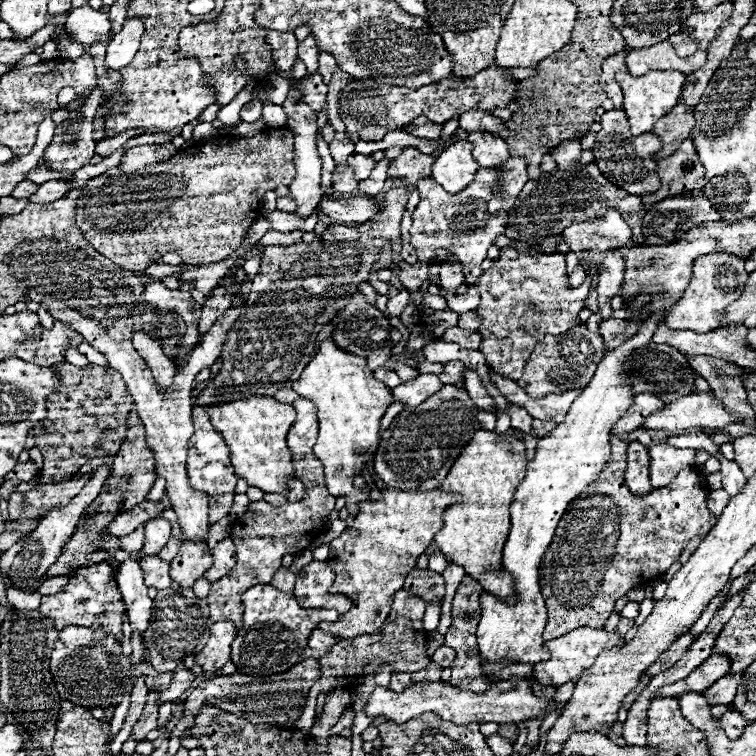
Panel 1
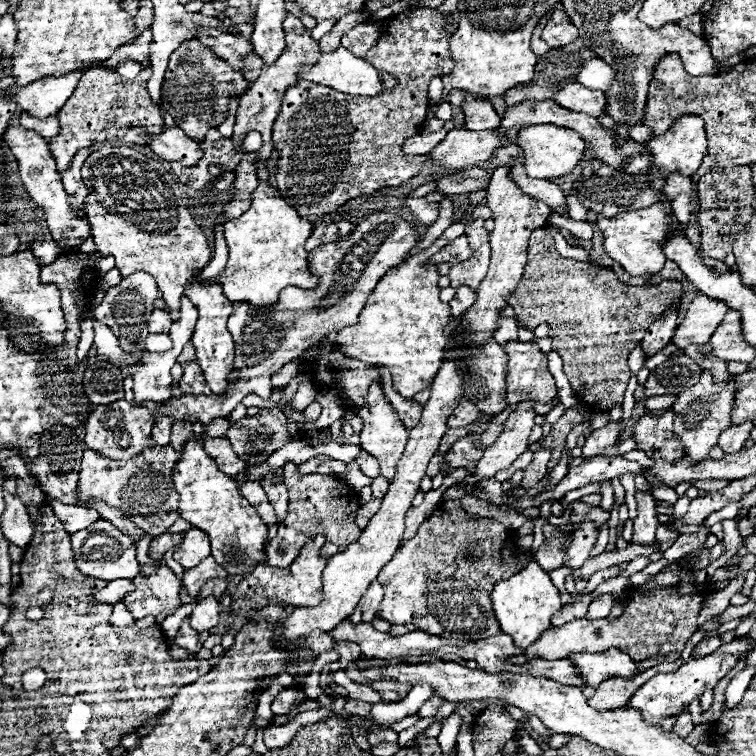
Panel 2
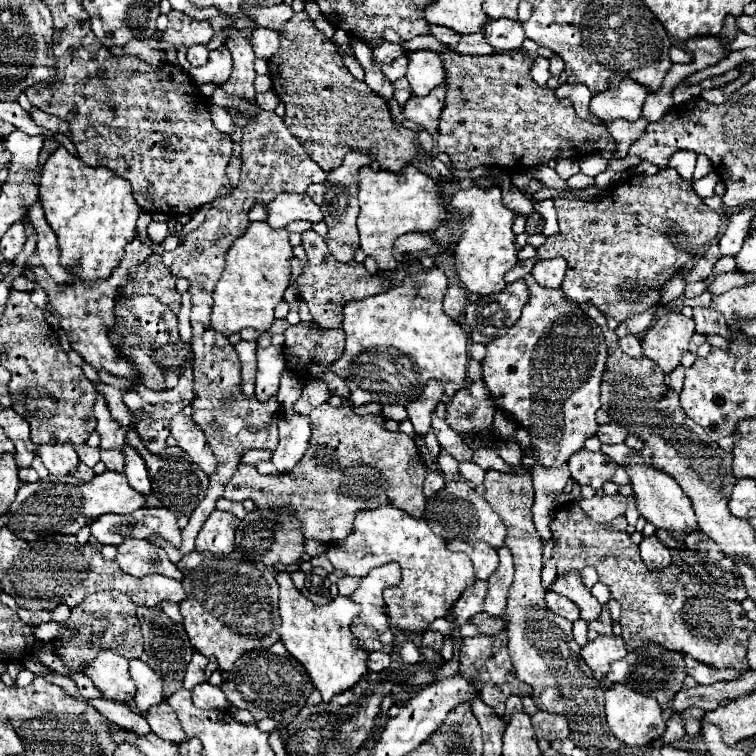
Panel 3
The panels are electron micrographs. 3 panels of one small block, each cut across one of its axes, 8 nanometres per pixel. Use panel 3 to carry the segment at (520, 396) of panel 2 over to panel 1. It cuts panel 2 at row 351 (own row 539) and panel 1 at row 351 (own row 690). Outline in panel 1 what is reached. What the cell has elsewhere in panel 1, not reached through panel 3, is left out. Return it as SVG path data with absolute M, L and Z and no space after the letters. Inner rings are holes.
M584 324L574 326L572 330L560 334L560 336L544 336L534 352L530 354L524 376L518 380L518 384L528 390L528 396L532 398L544 398L544 394L560 394L564 390L574 390L574 388L584 388L590 380L592 374L596 372L596 366L600 364L604 356L604 340L600 334L590 332Z

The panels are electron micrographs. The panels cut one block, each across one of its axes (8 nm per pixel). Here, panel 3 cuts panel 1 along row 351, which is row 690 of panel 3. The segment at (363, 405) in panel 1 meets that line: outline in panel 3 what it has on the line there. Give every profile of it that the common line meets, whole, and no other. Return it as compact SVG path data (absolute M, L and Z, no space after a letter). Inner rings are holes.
M276 572L276 582L280 586L280 638L286 650L308 670L314 686L320 690L322 700L328 702L332 694L352 688L360 676L368 672L368 654L360 648L356 636L350 630L352 618L360 612L360 604L352 602L348 596L336 598L332 604L316 606L294 586L290 572Z

